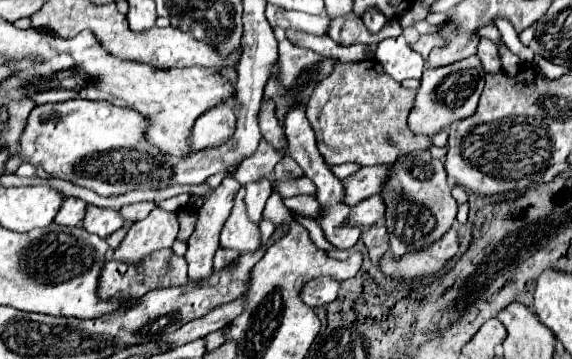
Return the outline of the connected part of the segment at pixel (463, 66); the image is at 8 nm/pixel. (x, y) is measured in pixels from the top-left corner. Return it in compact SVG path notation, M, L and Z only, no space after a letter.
M470 56L460 62L440 66L440 68L426 68L424 76L422 76L422 84L416 94L414 108L408 118L410 130L414 134L434 136L442 128L450 126L450 122L468 118L470 114L474 114L474 110L478 106L482 88L484 88L484 70L482 70L478 56Z

